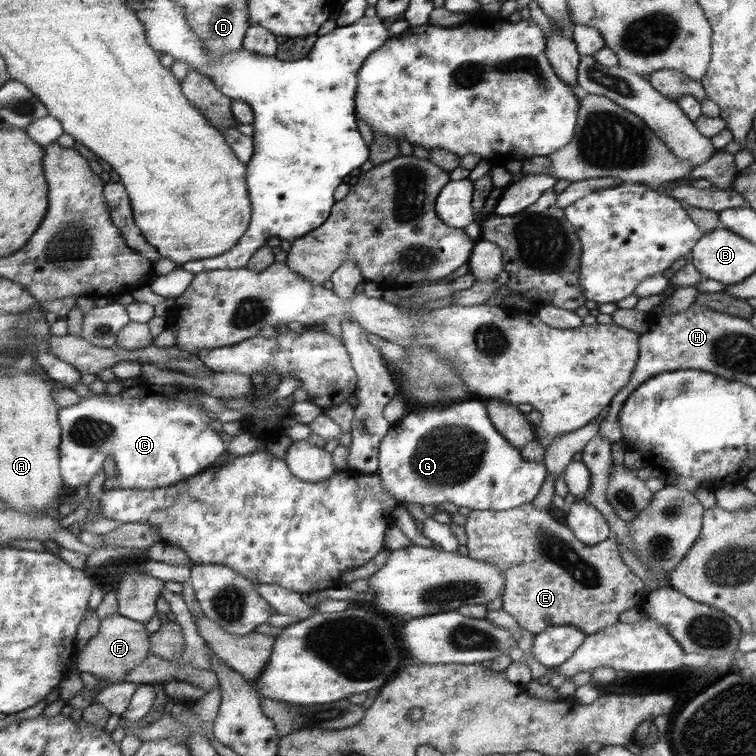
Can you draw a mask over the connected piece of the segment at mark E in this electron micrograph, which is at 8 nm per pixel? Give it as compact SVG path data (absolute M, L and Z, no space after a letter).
M532 501L510 510L469 511L464 526L467 535L468 555L474 559L495 564L504 577L504 590L501 594L502 608L518 622L521 629L533 635L542 633L552 626L566 626L580 629L589 636L620 622L620 614L631 608L641 607L648 586L634 575L622 562L615 539L610 538L594 546L588 546L573 533L573 530L560 524L549 511L536 509Z

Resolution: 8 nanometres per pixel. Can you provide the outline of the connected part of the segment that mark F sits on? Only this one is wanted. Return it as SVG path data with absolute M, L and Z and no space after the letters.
M115 613L100 622L98 634L79 652L76 666L81 673L88 672L97 681L106 681L110 685L124 682L122 679L142 665L152 650L149 635L146 634L145 624L134 622L133 619L125 618L124 615Z

